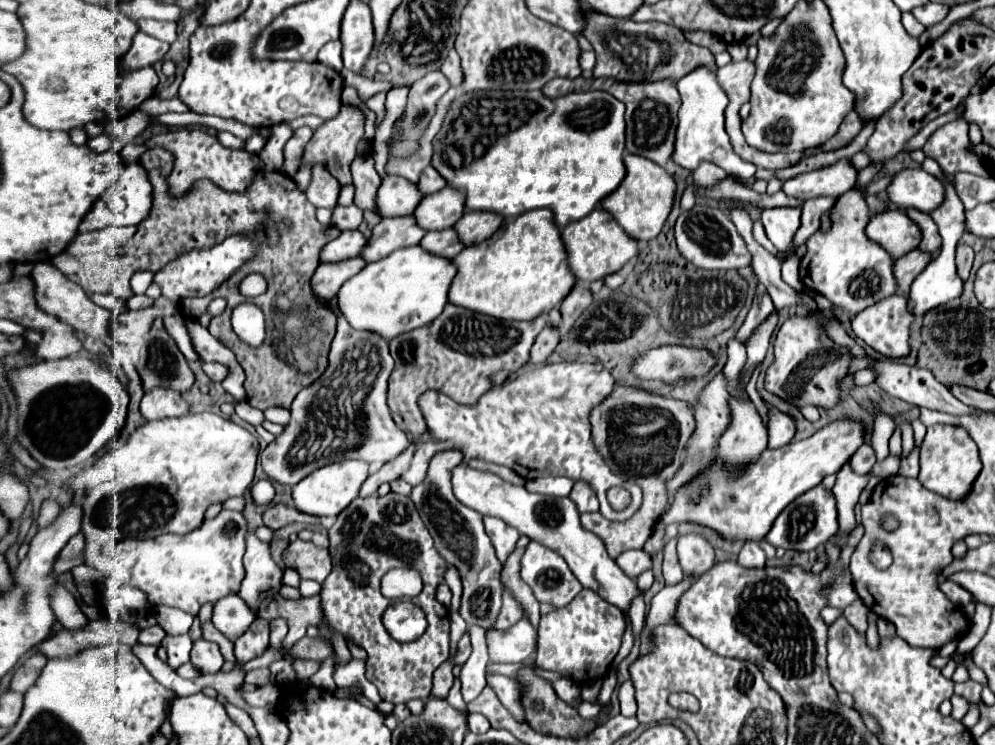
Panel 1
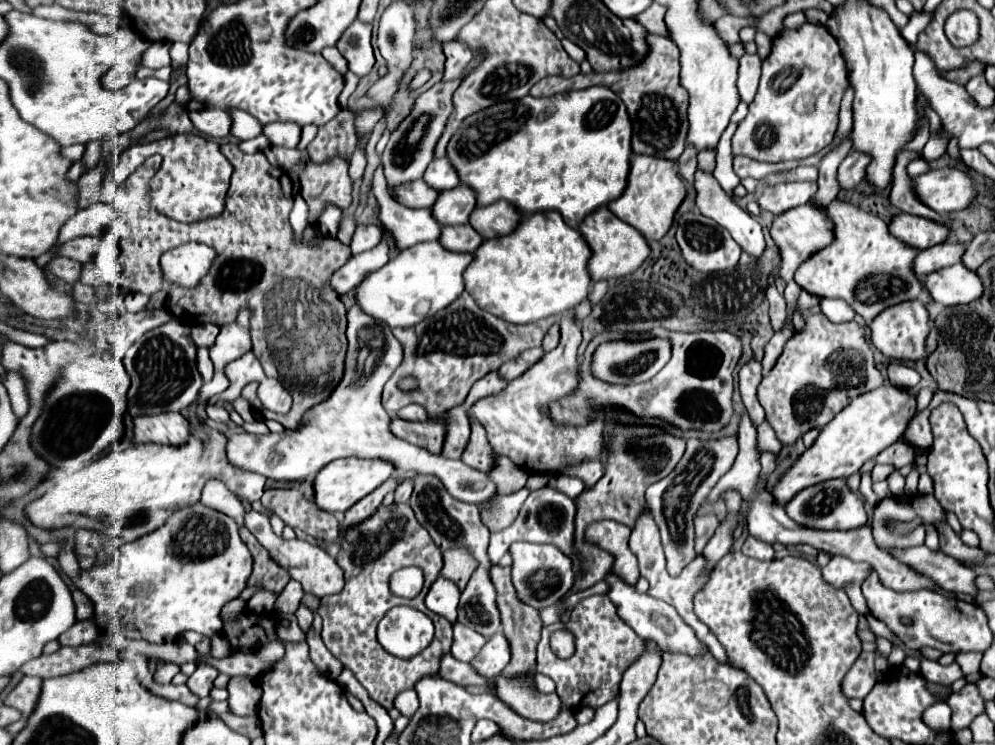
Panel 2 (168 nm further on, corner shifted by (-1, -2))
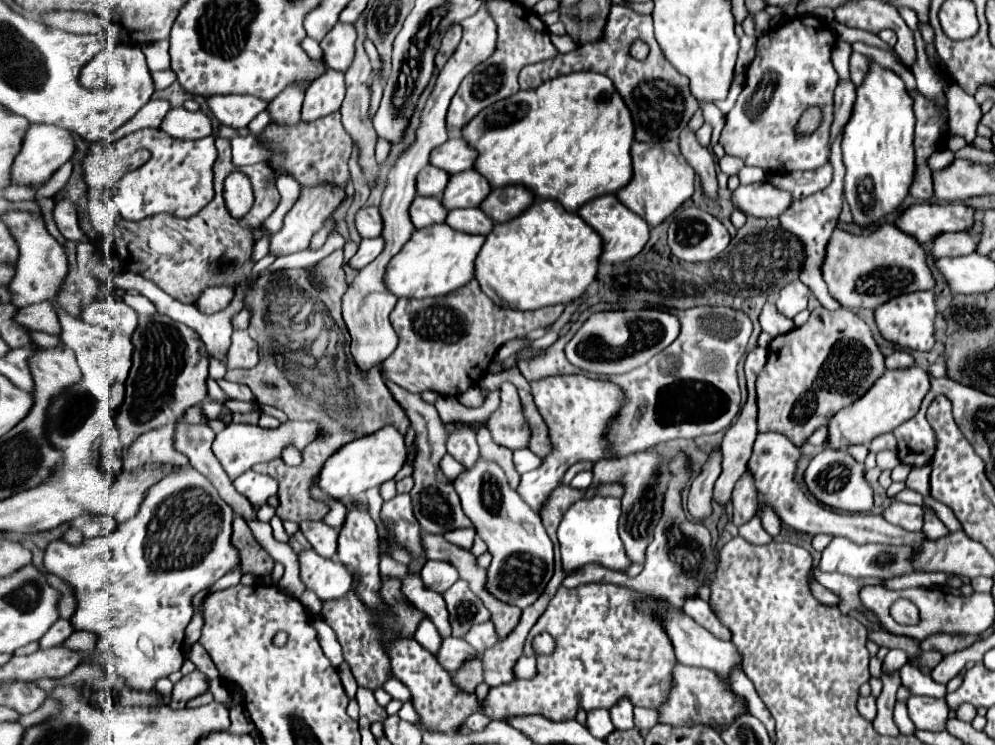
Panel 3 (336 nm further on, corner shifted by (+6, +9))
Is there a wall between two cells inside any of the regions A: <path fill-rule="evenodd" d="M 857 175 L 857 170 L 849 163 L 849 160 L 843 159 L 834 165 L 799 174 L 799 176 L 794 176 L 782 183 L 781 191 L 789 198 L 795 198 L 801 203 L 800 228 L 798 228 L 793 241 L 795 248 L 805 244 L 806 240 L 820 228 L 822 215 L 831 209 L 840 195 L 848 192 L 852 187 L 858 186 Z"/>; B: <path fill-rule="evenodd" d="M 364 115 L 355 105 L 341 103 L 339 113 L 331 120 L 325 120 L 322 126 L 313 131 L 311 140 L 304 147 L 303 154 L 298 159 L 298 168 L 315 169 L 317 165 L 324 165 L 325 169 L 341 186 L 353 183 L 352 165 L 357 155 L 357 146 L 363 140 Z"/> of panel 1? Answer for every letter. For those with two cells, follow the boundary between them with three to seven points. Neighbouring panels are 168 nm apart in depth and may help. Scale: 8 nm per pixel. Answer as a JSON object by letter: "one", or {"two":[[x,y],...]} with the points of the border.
{"A":{"two":[[835,199],[831,195],[820,195],[809,197],[801,203]]},"B":"one"}

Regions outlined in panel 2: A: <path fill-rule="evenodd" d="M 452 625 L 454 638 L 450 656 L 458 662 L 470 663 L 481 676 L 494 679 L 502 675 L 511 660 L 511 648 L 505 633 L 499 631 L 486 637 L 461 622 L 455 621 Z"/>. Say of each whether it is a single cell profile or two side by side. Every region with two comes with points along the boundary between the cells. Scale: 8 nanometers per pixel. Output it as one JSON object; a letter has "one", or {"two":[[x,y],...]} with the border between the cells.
{"A":{"two":[[487,637],[480,650],[470,662]]}}

